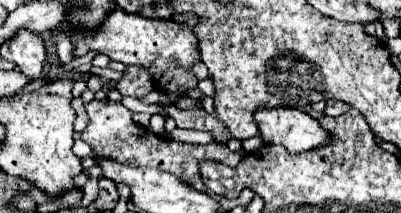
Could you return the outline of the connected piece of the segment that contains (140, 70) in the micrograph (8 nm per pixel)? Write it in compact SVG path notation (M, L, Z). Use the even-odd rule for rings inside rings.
M126 67L124 77L116 83L116 89L122 95L130 97L146 97L154 89L154 79L144 67Z

